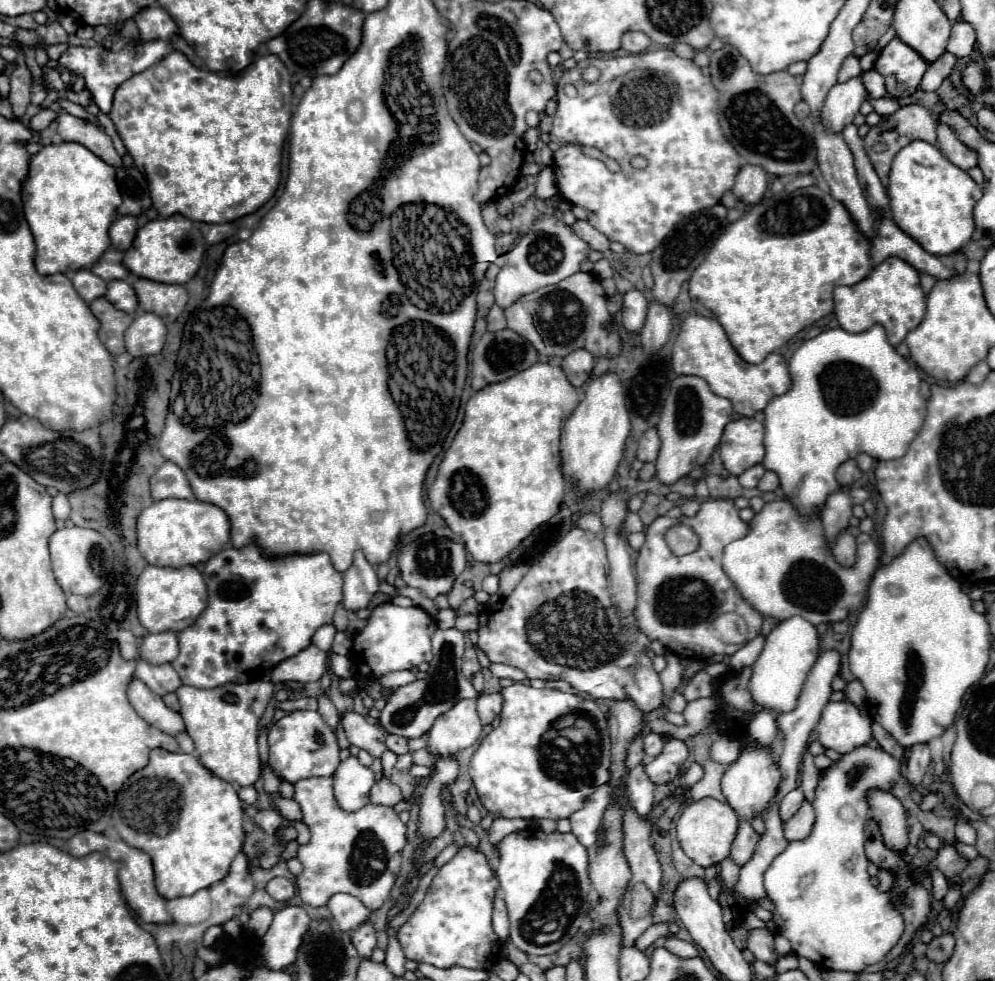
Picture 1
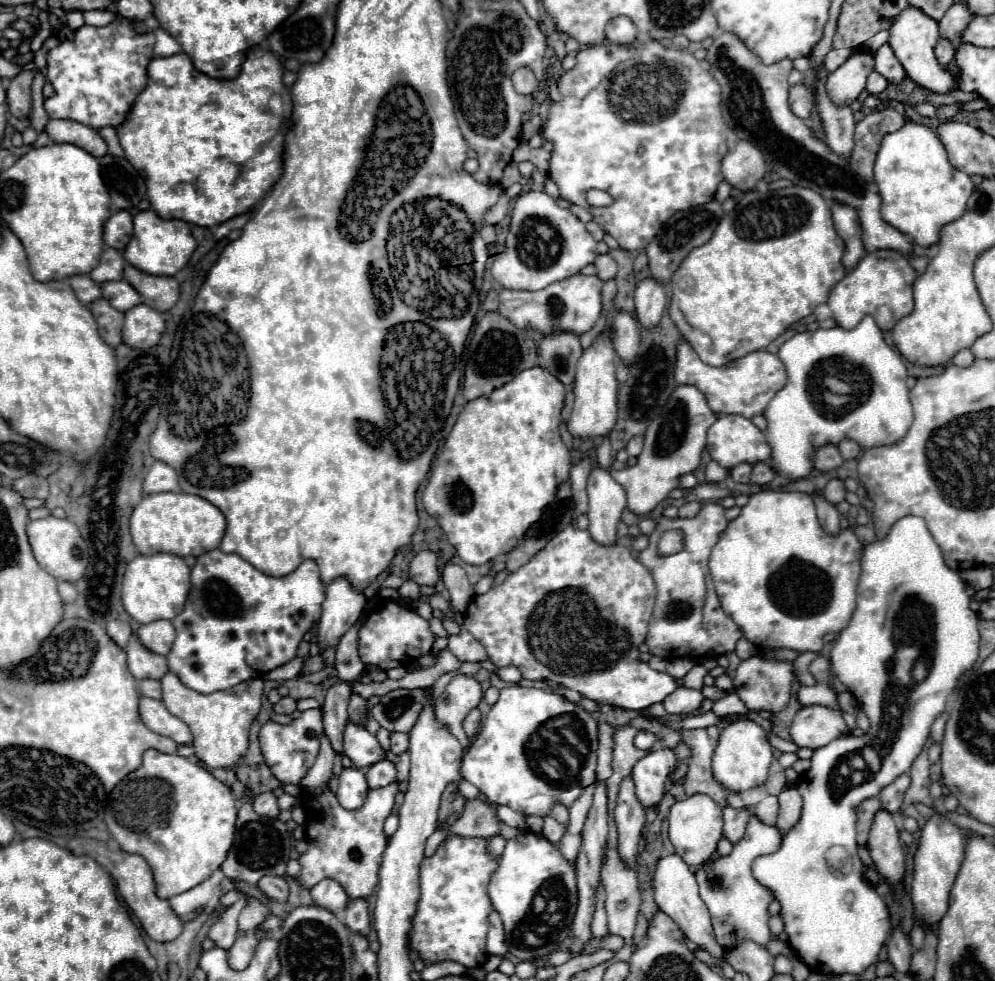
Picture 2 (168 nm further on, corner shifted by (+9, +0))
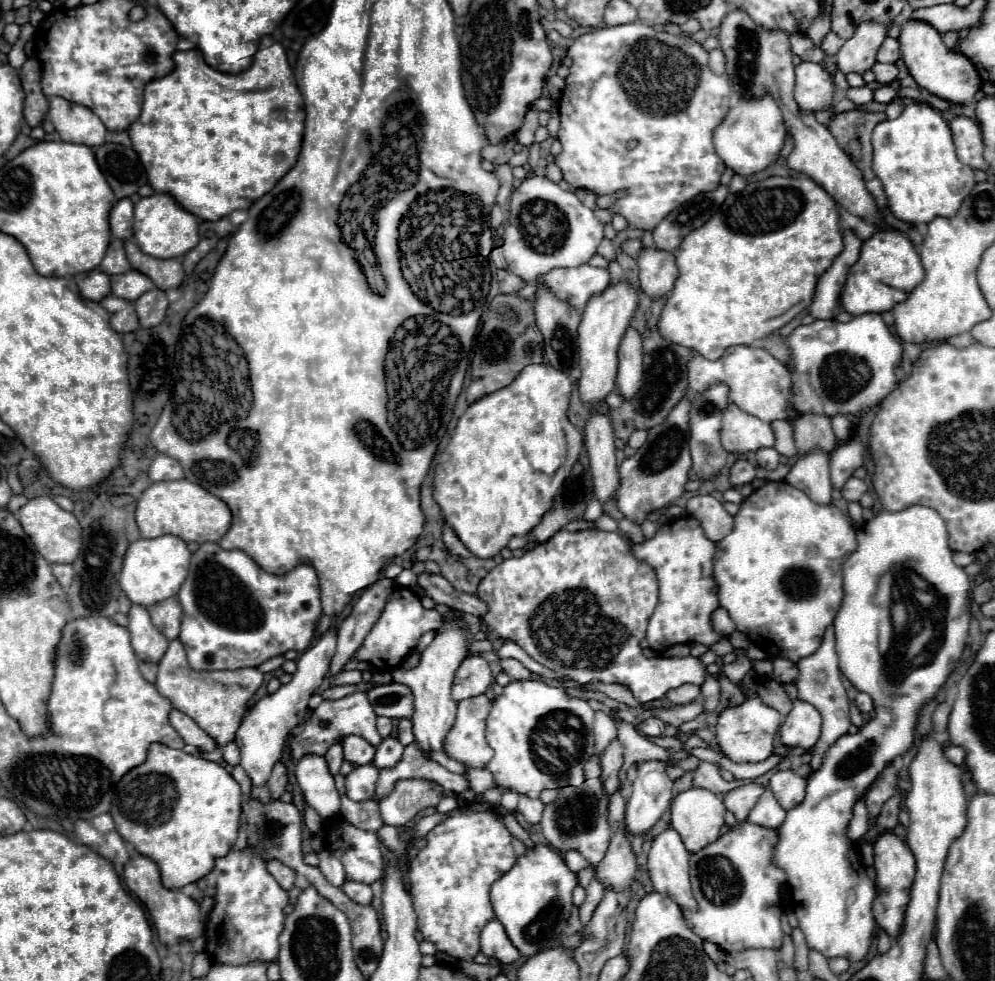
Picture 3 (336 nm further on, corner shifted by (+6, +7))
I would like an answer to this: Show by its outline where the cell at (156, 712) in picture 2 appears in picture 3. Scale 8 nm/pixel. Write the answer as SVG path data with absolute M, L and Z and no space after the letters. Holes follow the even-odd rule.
M171 710L169 724L179 732L179 736L185 740L185 744L193 744L205 752L215 748L215 742L187 714L183 714L179 710Z

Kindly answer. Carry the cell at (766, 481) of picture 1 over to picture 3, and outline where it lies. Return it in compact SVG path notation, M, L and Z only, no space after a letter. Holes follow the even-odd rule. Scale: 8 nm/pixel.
M761 448L755 452L755 462L765 470L775 470L779 464L779 452L775 448Z

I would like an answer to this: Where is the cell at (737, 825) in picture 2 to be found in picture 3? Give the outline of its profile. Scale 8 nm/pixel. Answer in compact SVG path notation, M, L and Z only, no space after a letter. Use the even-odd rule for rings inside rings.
M747 784L747 786L735 788L735 790L731 790L731 792L725 794L723 804L725 804L725 808L727 808L729 812L735 814L735 818L737 818L739 822L743 822L743 820L747 820L751 808L757 804L757 800L759 800L759 796L763 794L763 790L765 790L765 788L759 786L759 784Z

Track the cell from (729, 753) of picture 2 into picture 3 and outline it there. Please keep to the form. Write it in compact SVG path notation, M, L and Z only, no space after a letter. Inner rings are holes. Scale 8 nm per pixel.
M751 670L745 678L743 678L745 686L751 688L753 696L747 696L745 702L741 706L735 706L735 708L725 708L721 714L719 714L719 720L717 720L717 744L721 748L721 752L737 762L737 764L743 764L743 762L763 762L765 758L771 756L773 752L773 740L775 740L775 732L777 728L781 726L781 714L769 706L765 706L759 696L757 696L757 690L755 690L755 670Z

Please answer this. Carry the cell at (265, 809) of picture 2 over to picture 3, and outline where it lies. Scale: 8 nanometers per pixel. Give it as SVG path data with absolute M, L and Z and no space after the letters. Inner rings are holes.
M281 762L275 764L269 782L267 782L267 790L271 794L271 800L279 800L279 796L285 792L285 784L287 784L287 770Z

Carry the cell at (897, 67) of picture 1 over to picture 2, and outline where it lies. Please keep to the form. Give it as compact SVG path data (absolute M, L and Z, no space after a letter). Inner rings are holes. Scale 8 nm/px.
M882 45L882 47L876 51L874 59L876 59L876 71L878 71L880 75L884 75L890 83L900 83L900 81L906 77L904 67L902 67L900 61L896 59L894 51L890 49L890 45Z

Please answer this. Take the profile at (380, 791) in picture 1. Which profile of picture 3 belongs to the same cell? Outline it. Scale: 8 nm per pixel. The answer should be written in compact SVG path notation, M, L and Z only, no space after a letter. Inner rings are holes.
M385 738L377 748L377 754L373 758L373 766L377 770L393 768L401 760L401 756L403 756L403 744L397 738Z

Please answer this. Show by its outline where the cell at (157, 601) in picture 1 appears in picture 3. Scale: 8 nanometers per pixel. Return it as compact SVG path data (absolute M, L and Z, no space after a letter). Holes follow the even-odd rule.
M159 536L153 540L139 538L125 552L119 586L133 604L145 608L163 602L167 598L175 598L187 578L189 560L191 560L191 552L187 550L187 544L181 538L175 536Z

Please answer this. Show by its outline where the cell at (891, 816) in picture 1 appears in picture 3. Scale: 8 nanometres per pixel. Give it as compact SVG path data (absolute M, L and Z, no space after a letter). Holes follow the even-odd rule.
M883 830L877 834L873 842L875 850L875 872L877 872L877 898L873 902L873 914L877 920L877 926L885 930L891 938L899 938L903 932L905 922L905 910L909 904L909 892L915 878L915 858L911 854L911 848L889 830Z

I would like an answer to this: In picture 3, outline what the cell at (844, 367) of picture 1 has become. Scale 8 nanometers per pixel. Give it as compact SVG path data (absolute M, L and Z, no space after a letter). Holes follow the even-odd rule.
M861 314L845 324L835 322L835 320L815 320L813 324L807 326L797 326L791 336L787 338L787 348L791 354L789 366L791 366L791 400L789 400L789 410L793 416L805 416L805 414L823 414L823 416L855 416L861 418L865 416L873 406L879 406L893 390L897 390L899 380L895 376L895 368L901 366L901 344L899 340L889 332L885 326L881 314ZM825 326L833 326L837 336L835 338L821 338L819 332ZM831 340L831 342L829 342ZM843 360L851 360L847 366L841 364Z

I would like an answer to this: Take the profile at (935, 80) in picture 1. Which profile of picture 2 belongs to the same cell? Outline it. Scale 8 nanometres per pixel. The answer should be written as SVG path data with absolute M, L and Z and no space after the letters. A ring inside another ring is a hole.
M940 39L938 41L938 45L936 45L936 59L940 61L940 65L946 67L954 59L954 53L956 53L956 49L954 49L952 41L948 41L948 39Z

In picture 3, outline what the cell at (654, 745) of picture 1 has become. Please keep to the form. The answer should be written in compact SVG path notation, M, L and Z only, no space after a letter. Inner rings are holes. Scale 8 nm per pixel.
M647 718L645 722L641 722L641 732L649 738L657 738L663 734L663 722L659 718Z

